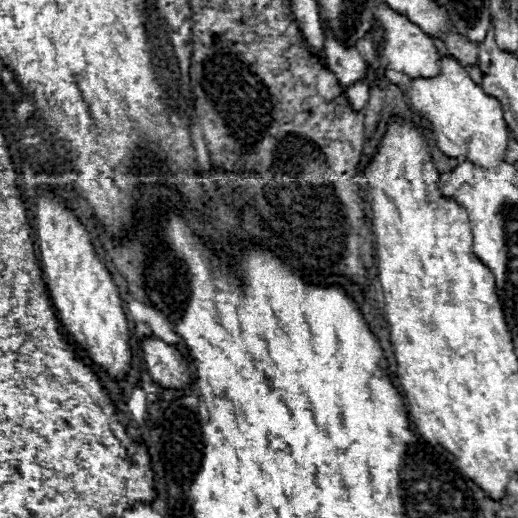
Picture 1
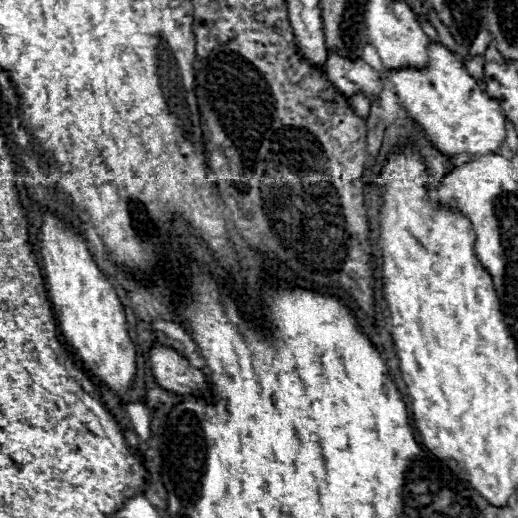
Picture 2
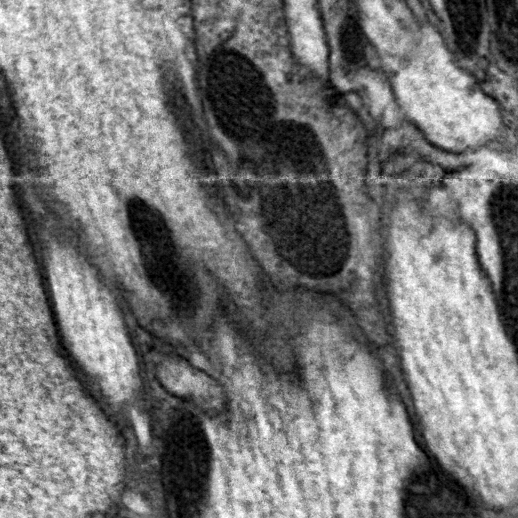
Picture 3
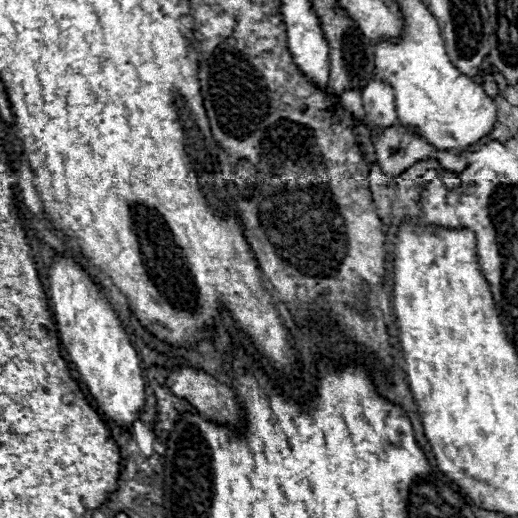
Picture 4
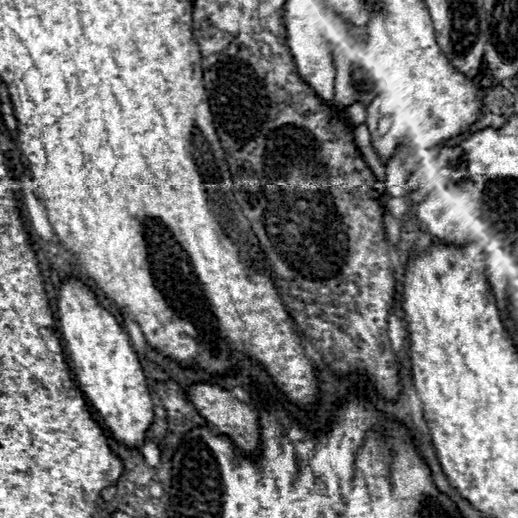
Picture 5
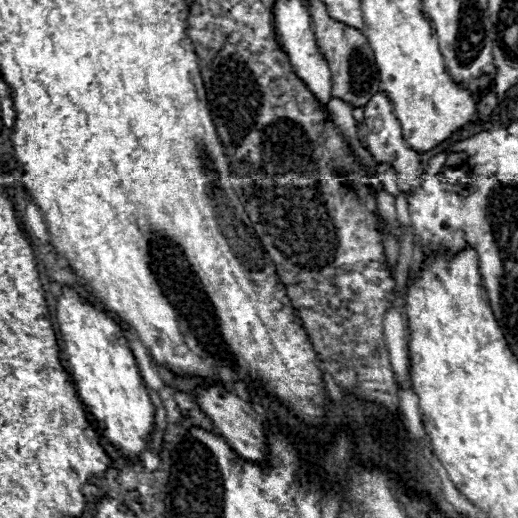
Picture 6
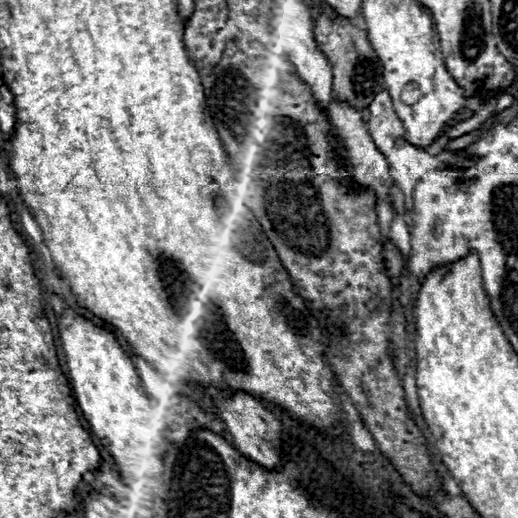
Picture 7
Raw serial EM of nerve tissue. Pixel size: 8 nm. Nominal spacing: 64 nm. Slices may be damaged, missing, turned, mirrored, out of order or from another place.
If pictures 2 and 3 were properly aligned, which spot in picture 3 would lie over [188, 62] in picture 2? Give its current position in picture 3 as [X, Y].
[188, 62]

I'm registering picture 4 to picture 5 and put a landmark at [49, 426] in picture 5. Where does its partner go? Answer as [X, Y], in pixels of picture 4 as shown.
[45, 420]

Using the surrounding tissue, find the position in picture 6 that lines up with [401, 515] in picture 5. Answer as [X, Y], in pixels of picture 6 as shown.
[397, 509]

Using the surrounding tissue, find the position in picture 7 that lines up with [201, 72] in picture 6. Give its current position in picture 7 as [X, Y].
[199, 78]

